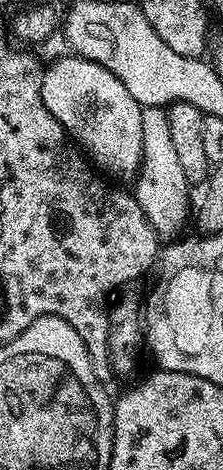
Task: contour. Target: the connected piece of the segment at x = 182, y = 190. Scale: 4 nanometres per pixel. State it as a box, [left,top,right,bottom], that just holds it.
[134,108,190,238]

